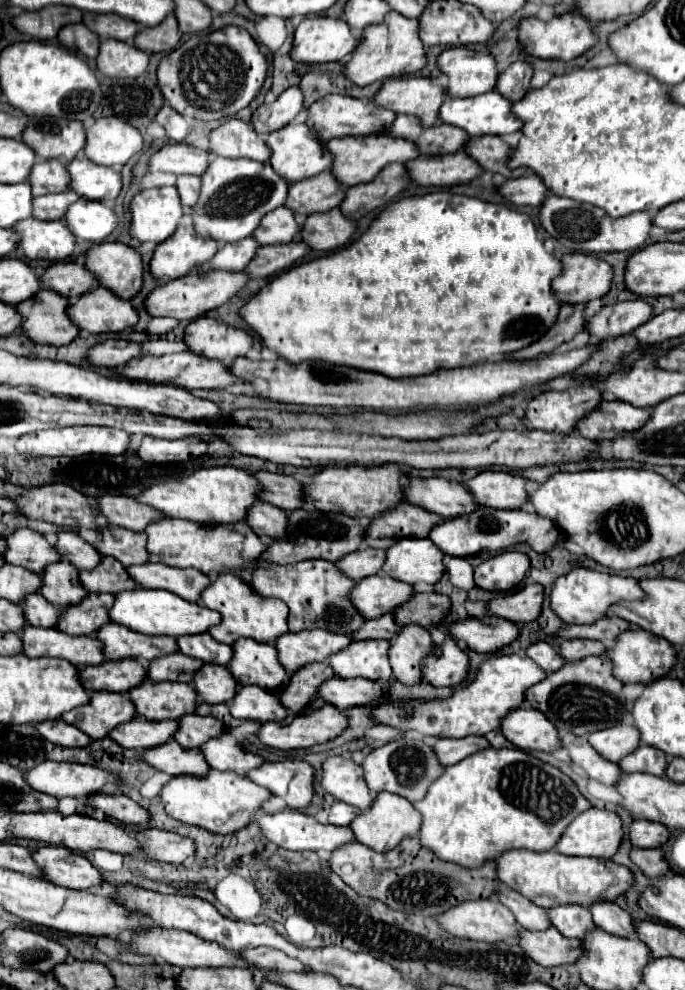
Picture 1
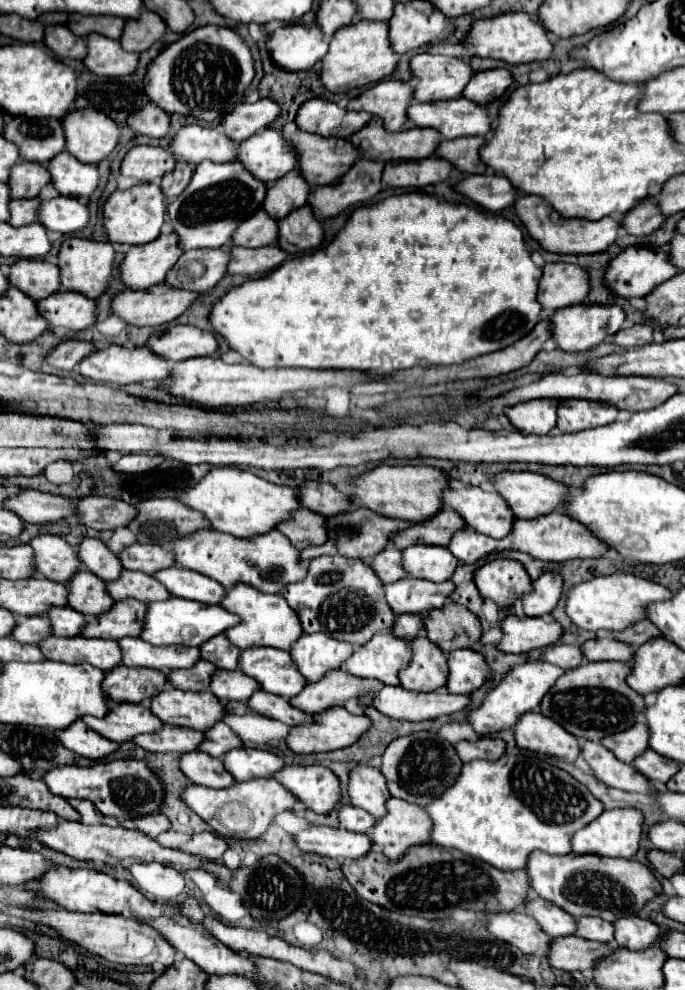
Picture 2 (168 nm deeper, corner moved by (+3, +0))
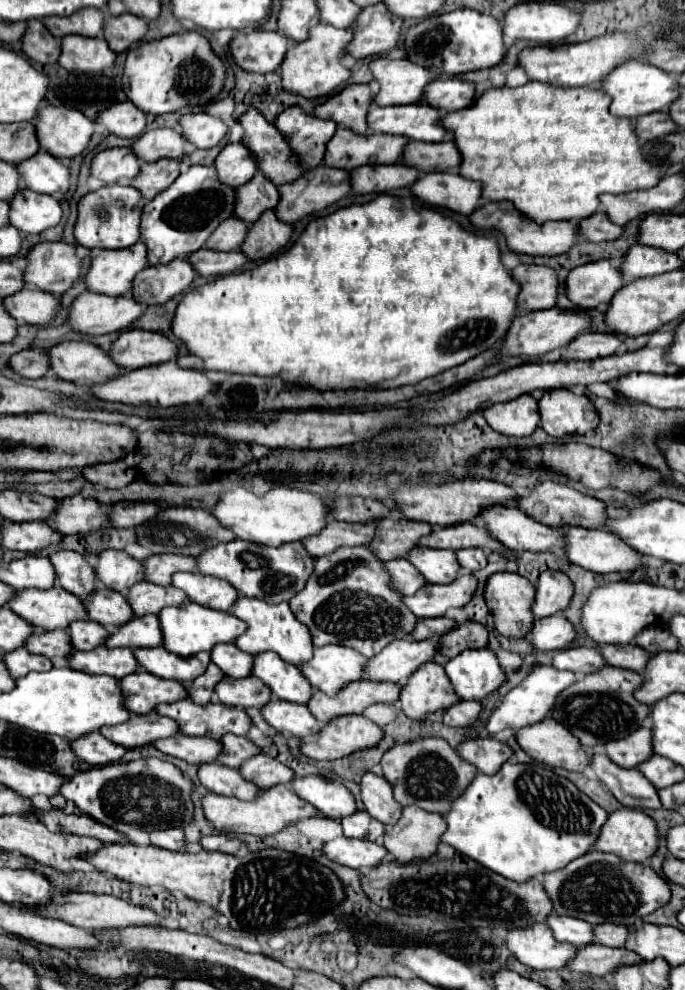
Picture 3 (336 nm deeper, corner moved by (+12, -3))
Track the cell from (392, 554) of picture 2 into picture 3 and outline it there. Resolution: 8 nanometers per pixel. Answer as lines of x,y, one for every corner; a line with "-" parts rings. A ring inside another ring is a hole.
402,557
386,561
384,571
390,575
390,587
400,595
414,595
426,583
426,579

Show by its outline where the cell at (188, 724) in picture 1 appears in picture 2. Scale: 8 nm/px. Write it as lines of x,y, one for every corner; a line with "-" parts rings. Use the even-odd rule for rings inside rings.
217,722
211,730
207,730
205,740
199,746
201,752
207,752
215,758
223,758
225,752
231,752
235,748
243,748
243,740
225,722

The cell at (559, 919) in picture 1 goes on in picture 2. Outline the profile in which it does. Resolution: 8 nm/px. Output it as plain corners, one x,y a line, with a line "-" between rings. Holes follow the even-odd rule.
591,916
579,918
577,936
583,936
587,940
597,940
597,942
611,942
613,932
615,928
611,922
605,922
601,918
591,918

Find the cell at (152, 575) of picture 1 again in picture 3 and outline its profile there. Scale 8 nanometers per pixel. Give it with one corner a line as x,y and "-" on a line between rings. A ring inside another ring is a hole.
174,573
172,585
182,589
190,601
206,605
210,609
228,611
230,603
234,603
238,597
238,593
226,581
200,573

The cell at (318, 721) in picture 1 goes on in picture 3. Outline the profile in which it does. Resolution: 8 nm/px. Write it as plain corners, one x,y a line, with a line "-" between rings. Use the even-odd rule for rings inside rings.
342,715
330,719
314,741
300,743
300,753
316,761
346,757
358,749
372,747
382,739
382,729
362,715

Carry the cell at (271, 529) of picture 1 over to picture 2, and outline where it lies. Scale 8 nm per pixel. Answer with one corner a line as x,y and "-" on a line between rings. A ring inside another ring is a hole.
299,508
295,516
279,524
277,530
281,530
293,546
303,550
311,544
323,544
323,540
327,538
327,528
323,528
323,524
327,524
325,516
311,512
309,508

